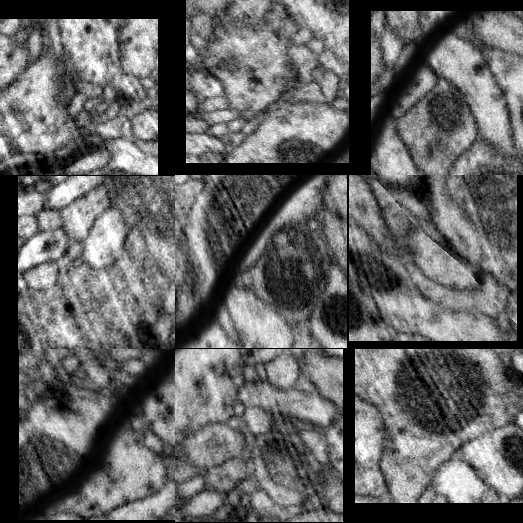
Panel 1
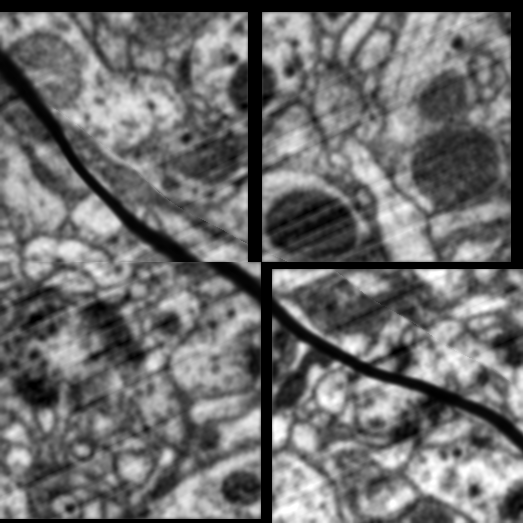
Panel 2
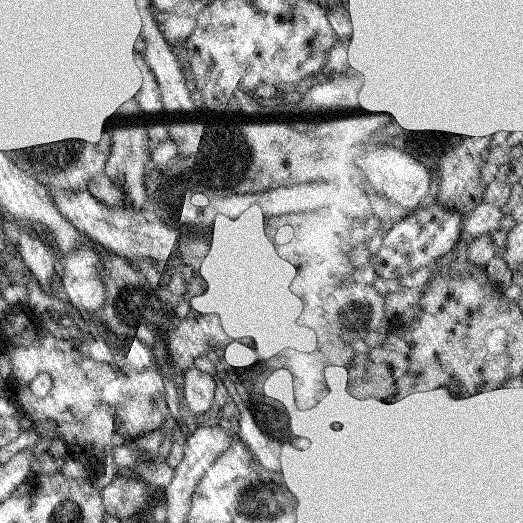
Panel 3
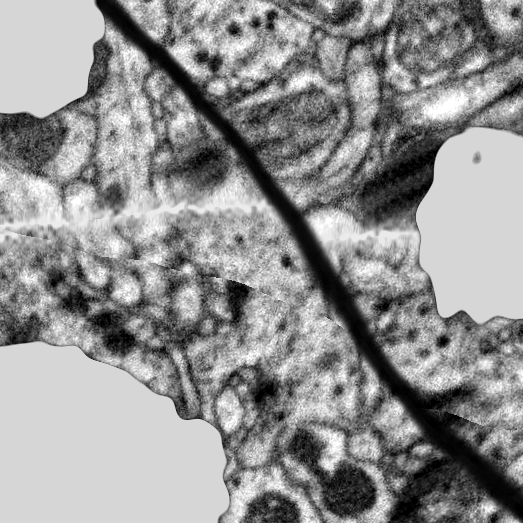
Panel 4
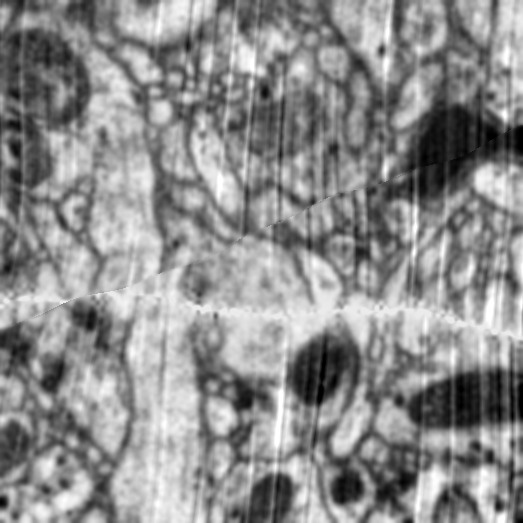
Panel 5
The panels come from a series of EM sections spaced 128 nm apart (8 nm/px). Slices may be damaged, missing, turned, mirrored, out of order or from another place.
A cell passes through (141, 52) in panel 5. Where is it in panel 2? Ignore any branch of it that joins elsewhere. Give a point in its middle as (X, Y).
(372, 51)

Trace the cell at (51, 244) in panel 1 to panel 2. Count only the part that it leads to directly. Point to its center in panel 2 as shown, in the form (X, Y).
(54, 258)

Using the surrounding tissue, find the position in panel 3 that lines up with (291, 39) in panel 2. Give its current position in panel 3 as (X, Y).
(221, 58)

